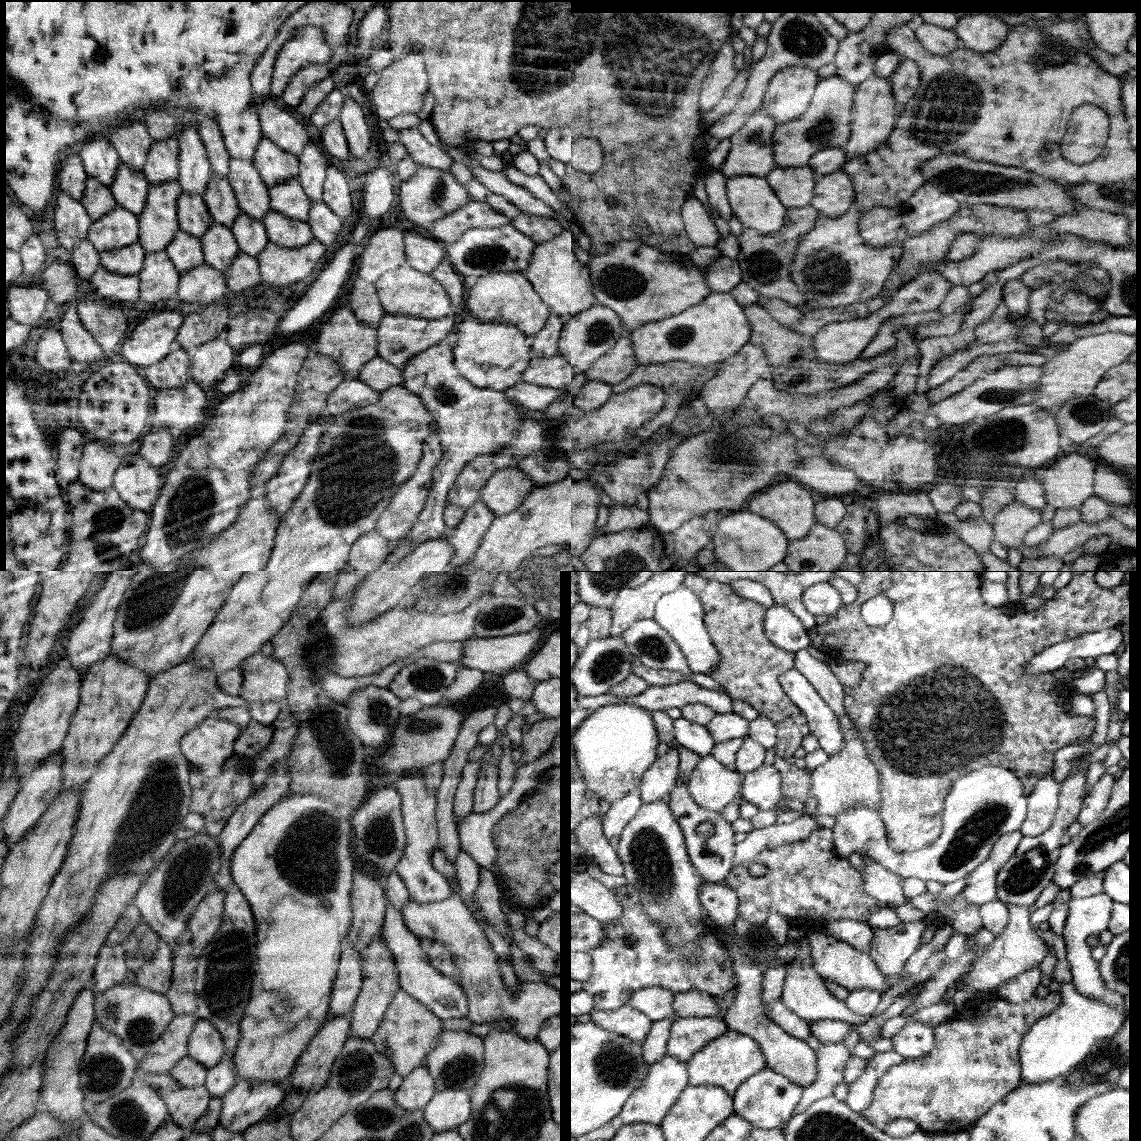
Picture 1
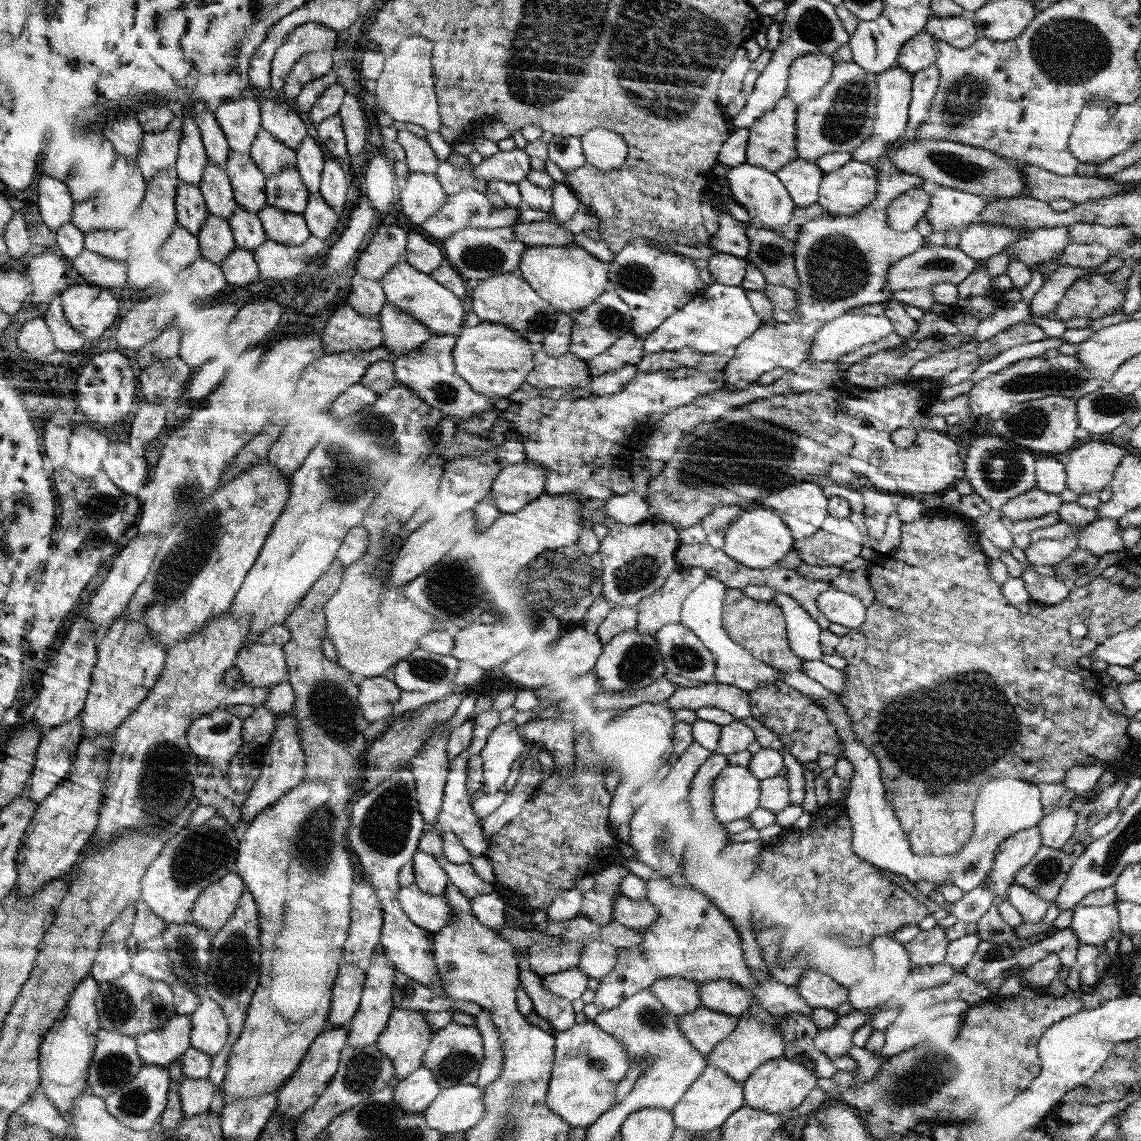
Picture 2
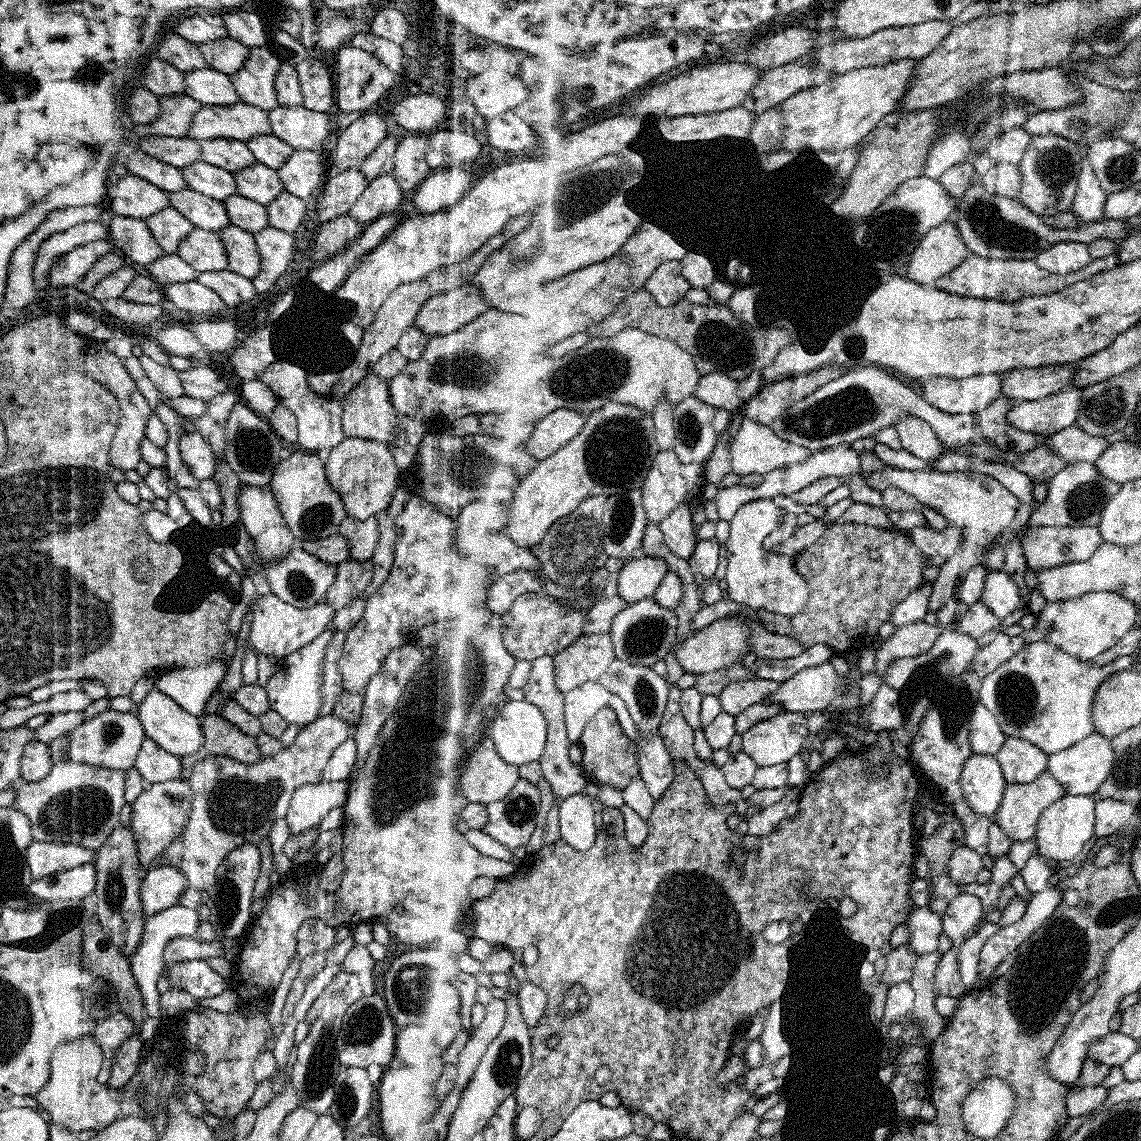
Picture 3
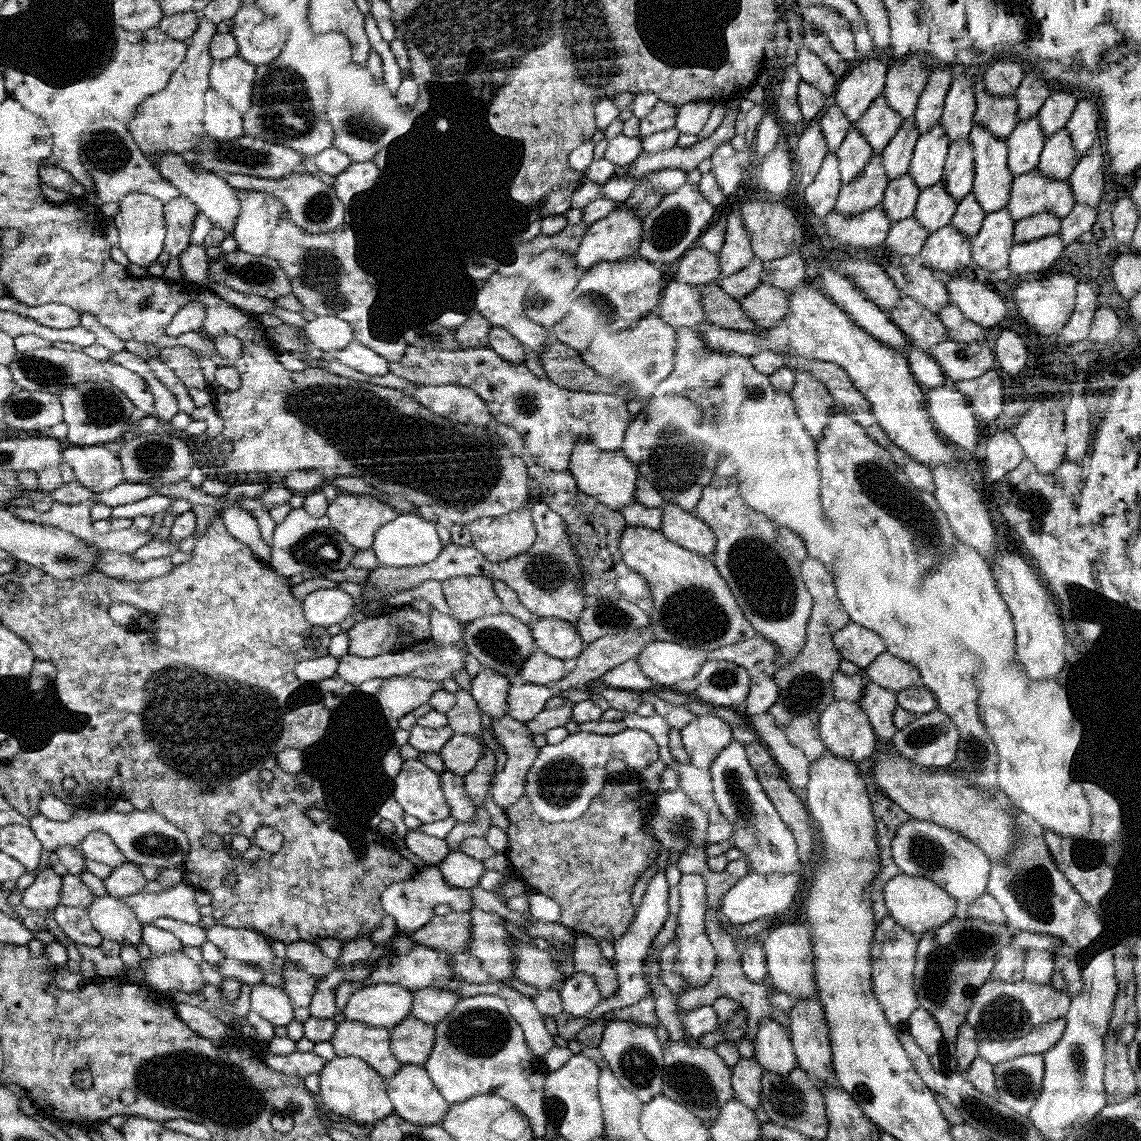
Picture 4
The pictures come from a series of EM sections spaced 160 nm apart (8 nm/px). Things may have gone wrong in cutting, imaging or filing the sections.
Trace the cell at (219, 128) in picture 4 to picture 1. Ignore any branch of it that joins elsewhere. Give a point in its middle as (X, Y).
(903, 80)

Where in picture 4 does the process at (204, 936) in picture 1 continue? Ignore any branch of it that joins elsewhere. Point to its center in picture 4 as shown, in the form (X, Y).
(917, 904)

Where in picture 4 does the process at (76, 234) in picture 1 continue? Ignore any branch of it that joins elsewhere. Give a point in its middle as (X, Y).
(1087, 183)

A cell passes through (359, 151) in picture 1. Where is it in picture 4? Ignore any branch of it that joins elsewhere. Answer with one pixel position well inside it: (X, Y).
(788, 104)

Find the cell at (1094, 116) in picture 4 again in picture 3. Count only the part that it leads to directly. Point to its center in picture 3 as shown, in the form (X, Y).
(197, 29)

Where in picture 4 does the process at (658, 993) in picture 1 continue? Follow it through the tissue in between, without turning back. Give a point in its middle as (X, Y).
(431, 1005)

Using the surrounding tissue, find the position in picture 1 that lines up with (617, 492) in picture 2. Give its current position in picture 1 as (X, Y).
(605, 498)

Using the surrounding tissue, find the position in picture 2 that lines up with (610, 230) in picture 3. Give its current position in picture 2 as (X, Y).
(230, 570)

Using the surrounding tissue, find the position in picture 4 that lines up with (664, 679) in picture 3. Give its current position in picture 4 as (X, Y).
(468, 679)

